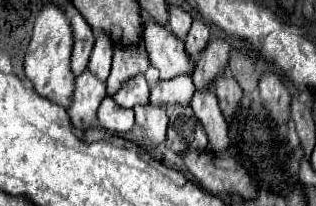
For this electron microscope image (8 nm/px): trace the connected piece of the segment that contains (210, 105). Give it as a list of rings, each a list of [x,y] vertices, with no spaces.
[[[212,90],[196,92],[192,98],[192,110],[196,118],[202,122],[204,132],[208,134],[208,142],[212,148],[210,152],[222,156],[232,146],[232,138],[228,136],[228,124],[220,112],[216,94]]]

